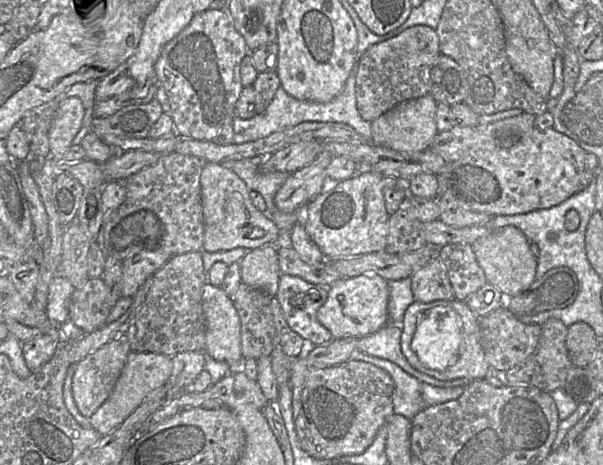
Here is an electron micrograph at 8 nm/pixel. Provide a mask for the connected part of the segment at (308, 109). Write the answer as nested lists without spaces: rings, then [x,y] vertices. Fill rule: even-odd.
[[[357,65],[349,74],[341,92],[328,102],[298,100],[290,96],[281,86],[263,113],[256,114],[250,119],[239,116],[233,118],[233,144],[243,144],[256,141],[285,128],[294,127],[302,122],[335,122],[351,126],[357,133],[372,142],[372,123],[364,120],[358,109],[356,100]]]

